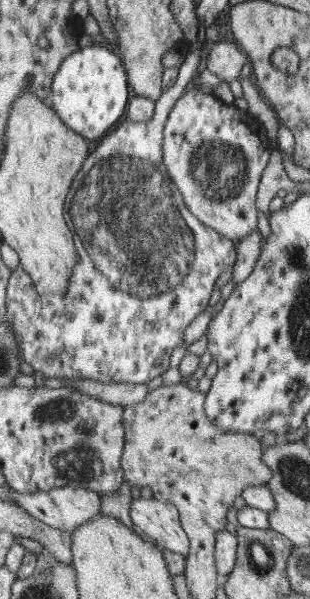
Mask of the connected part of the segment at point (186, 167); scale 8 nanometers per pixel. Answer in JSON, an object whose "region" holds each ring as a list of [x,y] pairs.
{"region":[[[188,87],[174,102],[164,124],[163,162],[186,207],[202,223],[232,241],[241,240],[257,229],[256,198],[271,150],[265,126],[257,118],[234,104],[226,104],[214,94],[204,94],[200,88]]]}

